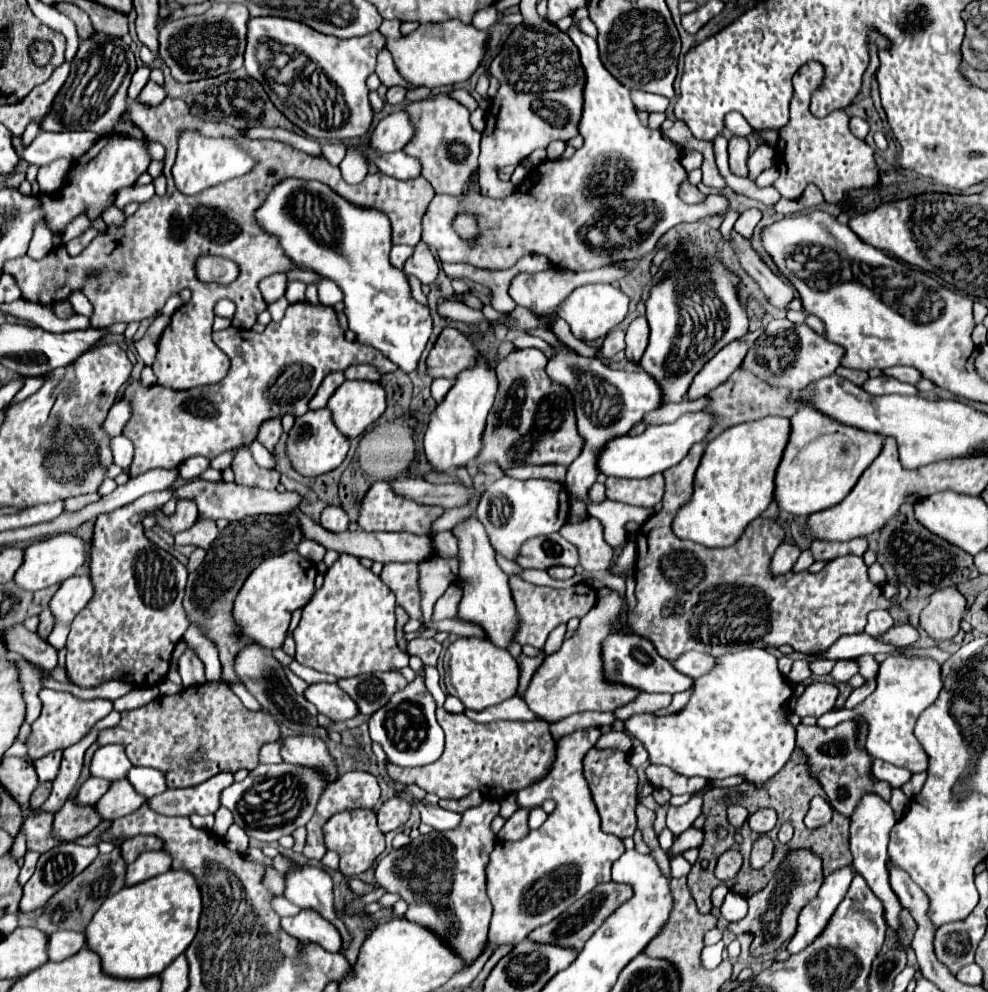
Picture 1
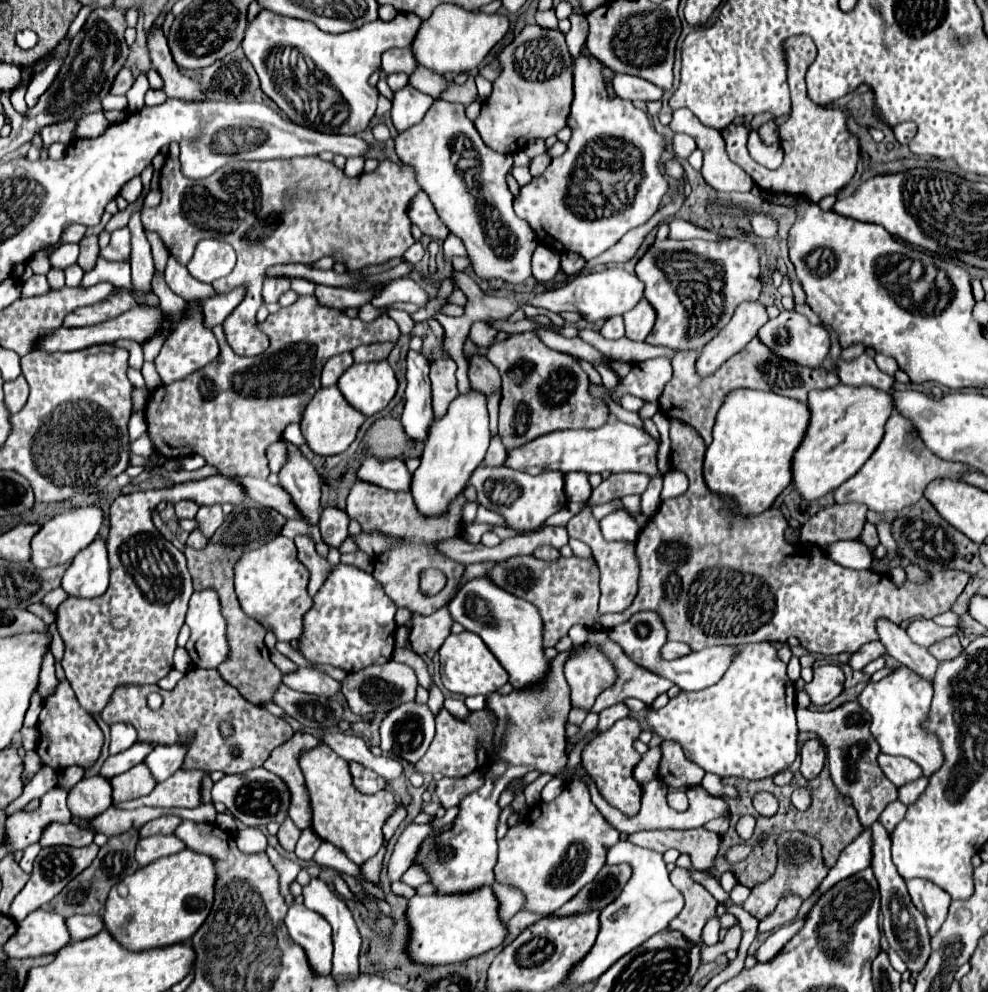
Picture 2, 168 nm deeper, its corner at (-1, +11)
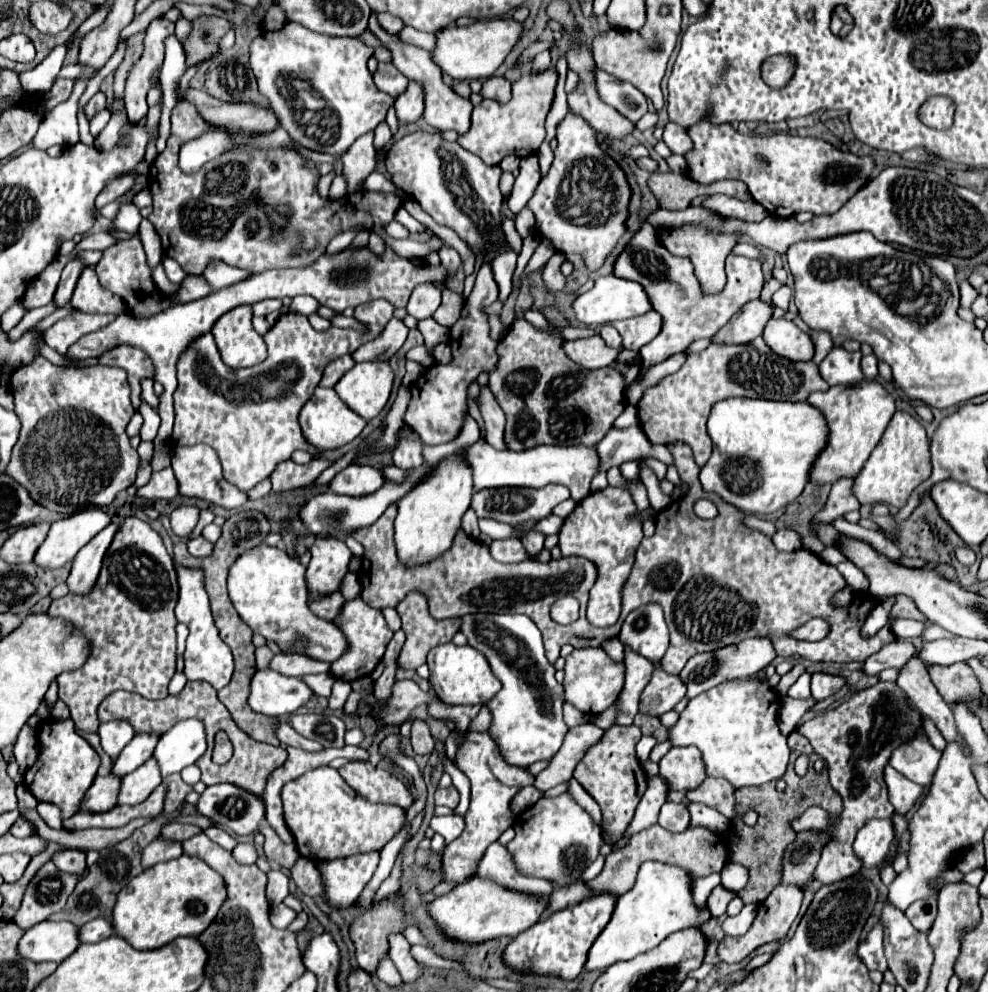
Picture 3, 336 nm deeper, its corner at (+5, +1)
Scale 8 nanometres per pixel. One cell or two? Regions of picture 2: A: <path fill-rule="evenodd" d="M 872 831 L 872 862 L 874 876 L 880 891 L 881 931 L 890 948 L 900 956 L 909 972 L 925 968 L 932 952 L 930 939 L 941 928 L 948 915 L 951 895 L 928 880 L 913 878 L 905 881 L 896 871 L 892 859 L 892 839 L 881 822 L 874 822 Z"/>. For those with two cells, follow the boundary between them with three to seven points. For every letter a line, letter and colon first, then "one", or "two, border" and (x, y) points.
A: two, border (906, 881), (905, 885), (912, 904), (924, 918), (926, 928), (931, 936)

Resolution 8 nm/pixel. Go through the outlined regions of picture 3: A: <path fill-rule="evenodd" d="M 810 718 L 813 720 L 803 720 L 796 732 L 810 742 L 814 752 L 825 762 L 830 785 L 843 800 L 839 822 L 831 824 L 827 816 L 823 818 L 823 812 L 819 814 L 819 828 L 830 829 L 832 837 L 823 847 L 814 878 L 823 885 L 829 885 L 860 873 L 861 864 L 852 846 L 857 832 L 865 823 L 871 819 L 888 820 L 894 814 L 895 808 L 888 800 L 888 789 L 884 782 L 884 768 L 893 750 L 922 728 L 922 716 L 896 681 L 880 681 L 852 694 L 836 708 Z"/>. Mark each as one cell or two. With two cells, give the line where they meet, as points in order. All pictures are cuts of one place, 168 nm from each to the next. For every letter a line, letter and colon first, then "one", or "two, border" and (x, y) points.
A: one

